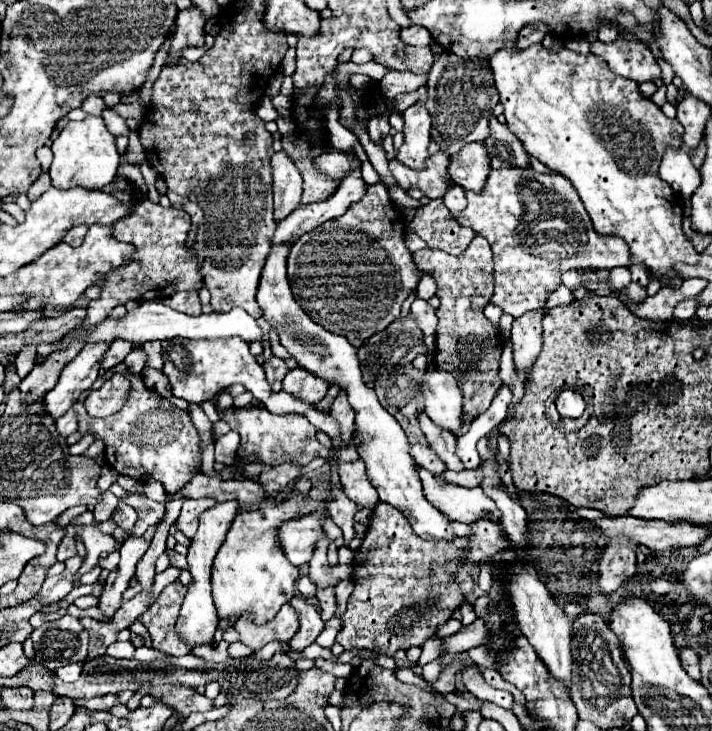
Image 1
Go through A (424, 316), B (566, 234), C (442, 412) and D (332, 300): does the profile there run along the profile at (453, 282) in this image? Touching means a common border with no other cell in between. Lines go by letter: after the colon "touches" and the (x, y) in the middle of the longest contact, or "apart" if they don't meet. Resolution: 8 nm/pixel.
A: touches (437, 322)
B: touches (492, 261)
C: touches (458, 385)
D: touches (413, 260)

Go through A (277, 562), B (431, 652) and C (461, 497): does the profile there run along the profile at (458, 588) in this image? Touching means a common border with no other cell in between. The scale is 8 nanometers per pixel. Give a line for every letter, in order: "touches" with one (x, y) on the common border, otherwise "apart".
A: apart
B: touches (427, 639)
C: touches (478, 520)

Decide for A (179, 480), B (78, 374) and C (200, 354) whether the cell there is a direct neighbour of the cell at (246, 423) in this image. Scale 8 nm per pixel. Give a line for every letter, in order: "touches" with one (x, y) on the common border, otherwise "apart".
A: apart
B: apart
C: touches (292, 413)

